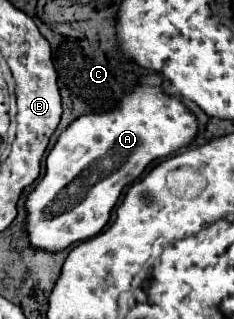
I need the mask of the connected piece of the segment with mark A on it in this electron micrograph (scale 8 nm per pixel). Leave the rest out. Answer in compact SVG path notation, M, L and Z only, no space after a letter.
M148 74L138 80L136 88L124 92L116 106L100 114L84 114L70 122L70 126L58 136L54 148L46 158L46 172L38 186L26 198L26 232L30 246L44 252L60 252L76 242L84 242L88 236L102 232L110 220L110 212L118 202L122 190L142 176L148 164L164 159L168 154L186 148L198 134L196 116L176 98L162 90L162 78L158 74Z

